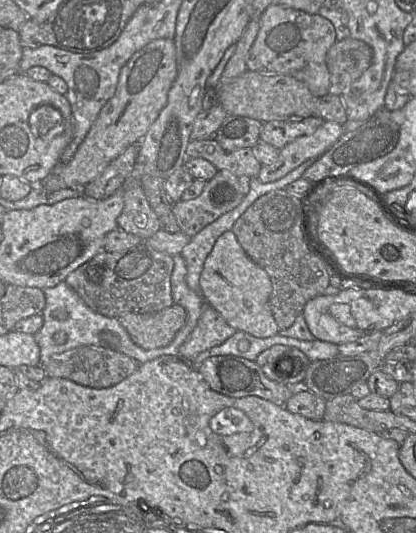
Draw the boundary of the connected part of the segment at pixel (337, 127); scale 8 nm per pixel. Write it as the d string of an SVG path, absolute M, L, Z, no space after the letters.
M325 121L313 134L300 136L282 148L277 161L271 165L262 165L256 178L262 183L283 178L303 162L319 158L339 140L343 133L343 125Z

